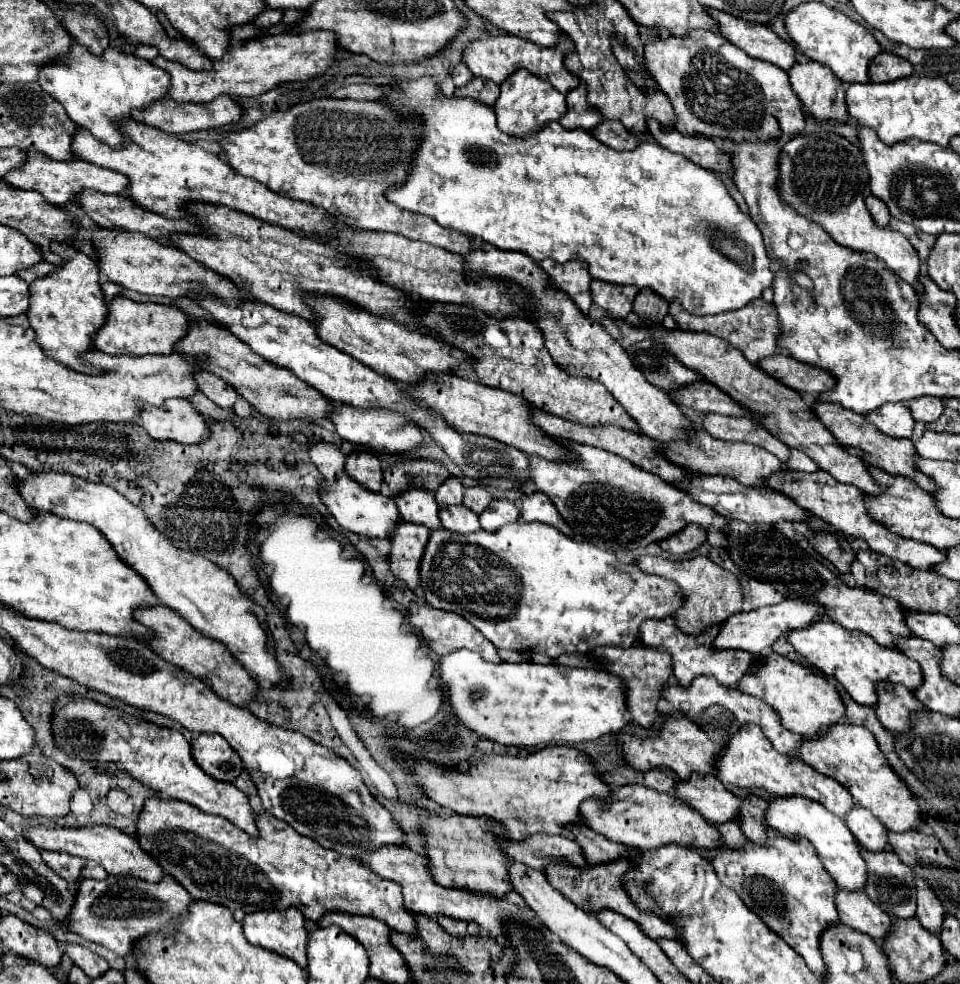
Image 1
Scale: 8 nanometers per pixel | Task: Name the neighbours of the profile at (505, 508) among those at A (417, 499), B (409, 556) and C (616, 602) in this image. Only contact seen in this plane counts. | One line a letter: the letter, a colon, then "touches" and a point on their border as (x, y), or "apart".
A: apart
B: apart
C: touches (500, 527)

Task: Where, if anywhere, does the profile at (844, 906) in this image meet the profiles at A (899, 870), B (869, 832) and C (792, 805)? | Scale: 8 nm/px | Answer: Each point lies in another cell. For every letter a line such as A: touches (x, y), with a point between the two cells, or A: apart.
A: touches (877, 905)
B: apart
C: touches (849, 889)

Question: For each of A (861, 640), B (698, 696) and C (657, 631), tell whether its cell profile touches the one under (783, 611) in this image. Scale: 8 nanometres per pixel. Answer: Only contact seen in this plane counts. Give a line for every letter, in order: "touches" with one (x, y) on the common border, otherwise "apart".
A: touches (802, 627)
B: apart
C: touches (729, 648)

